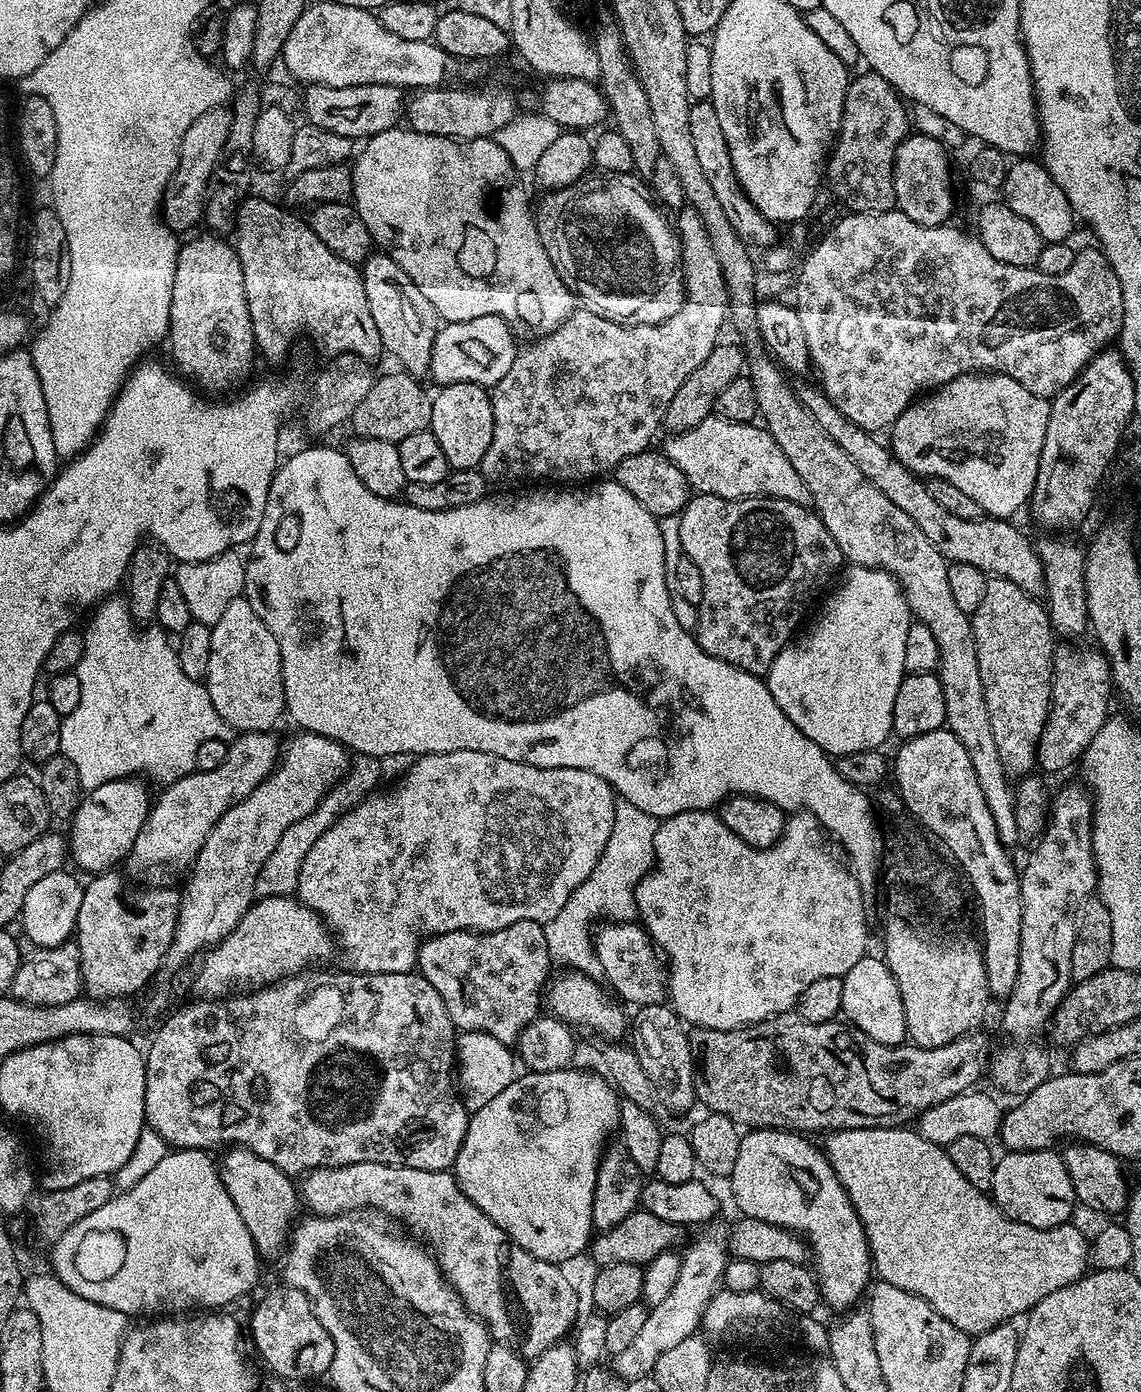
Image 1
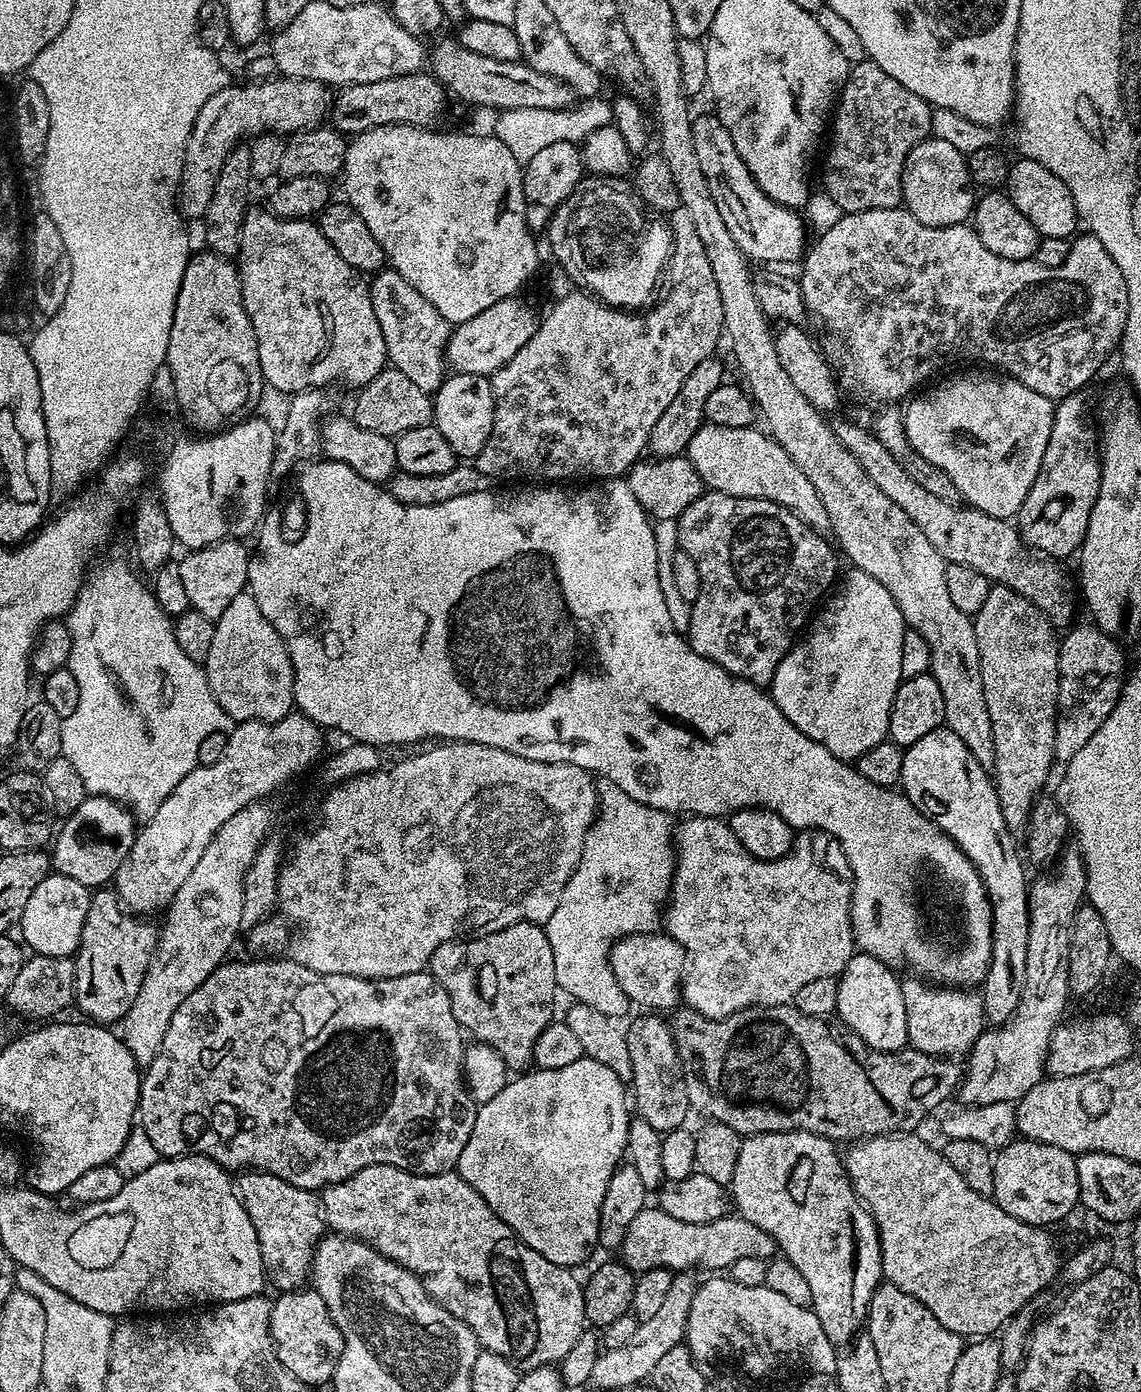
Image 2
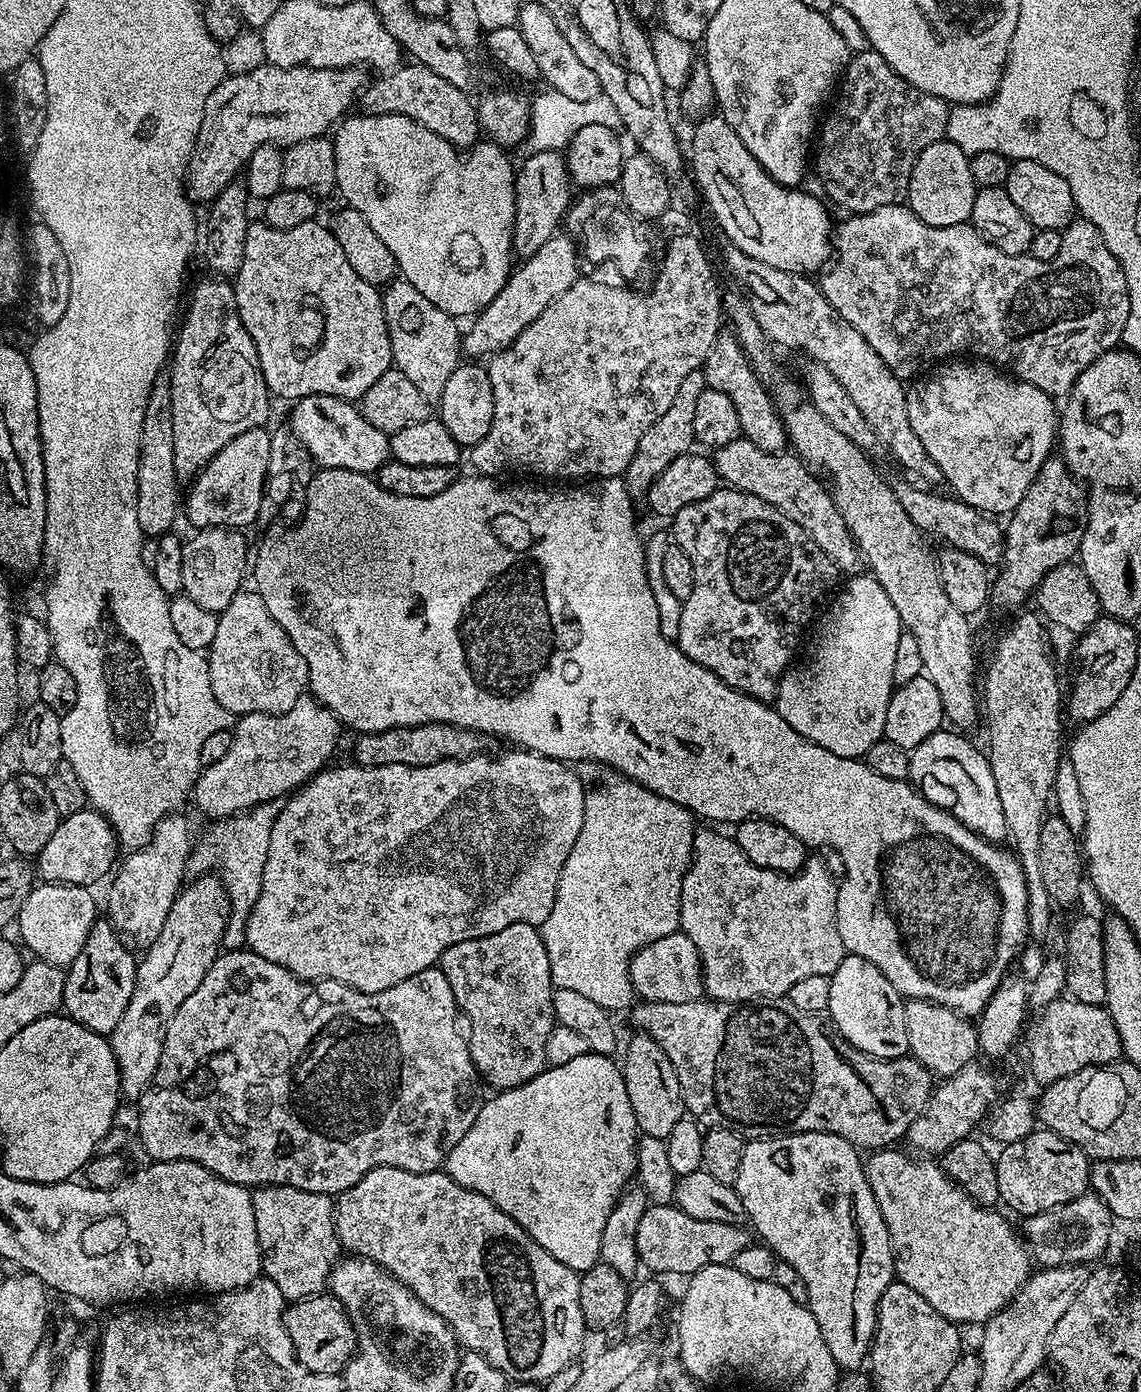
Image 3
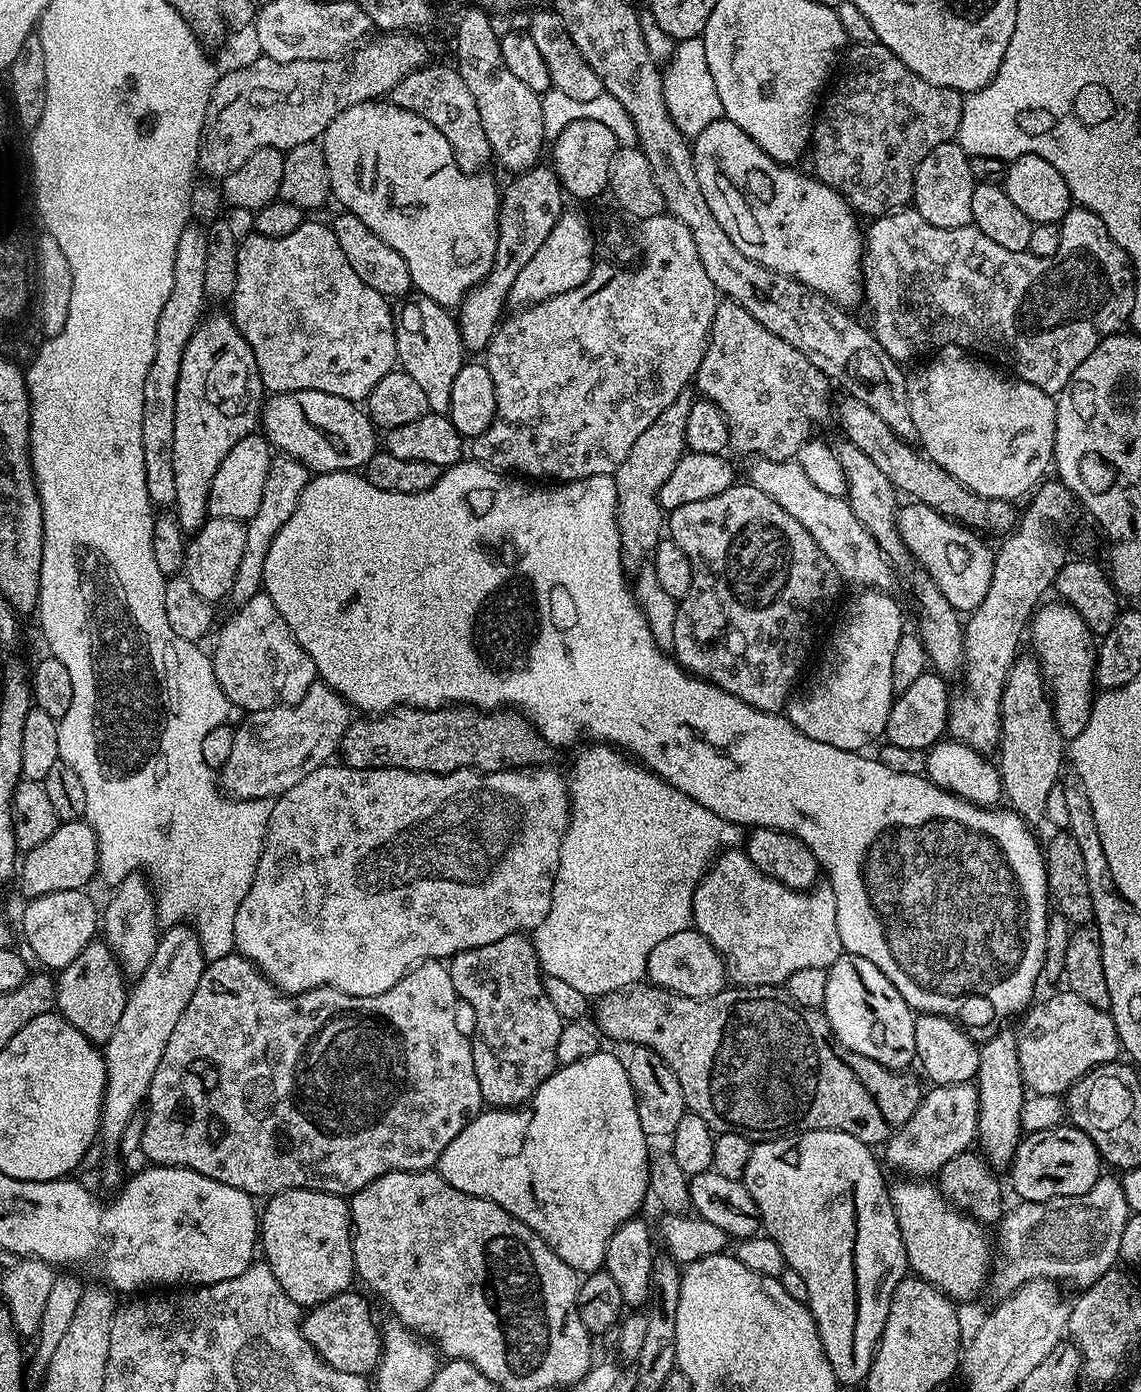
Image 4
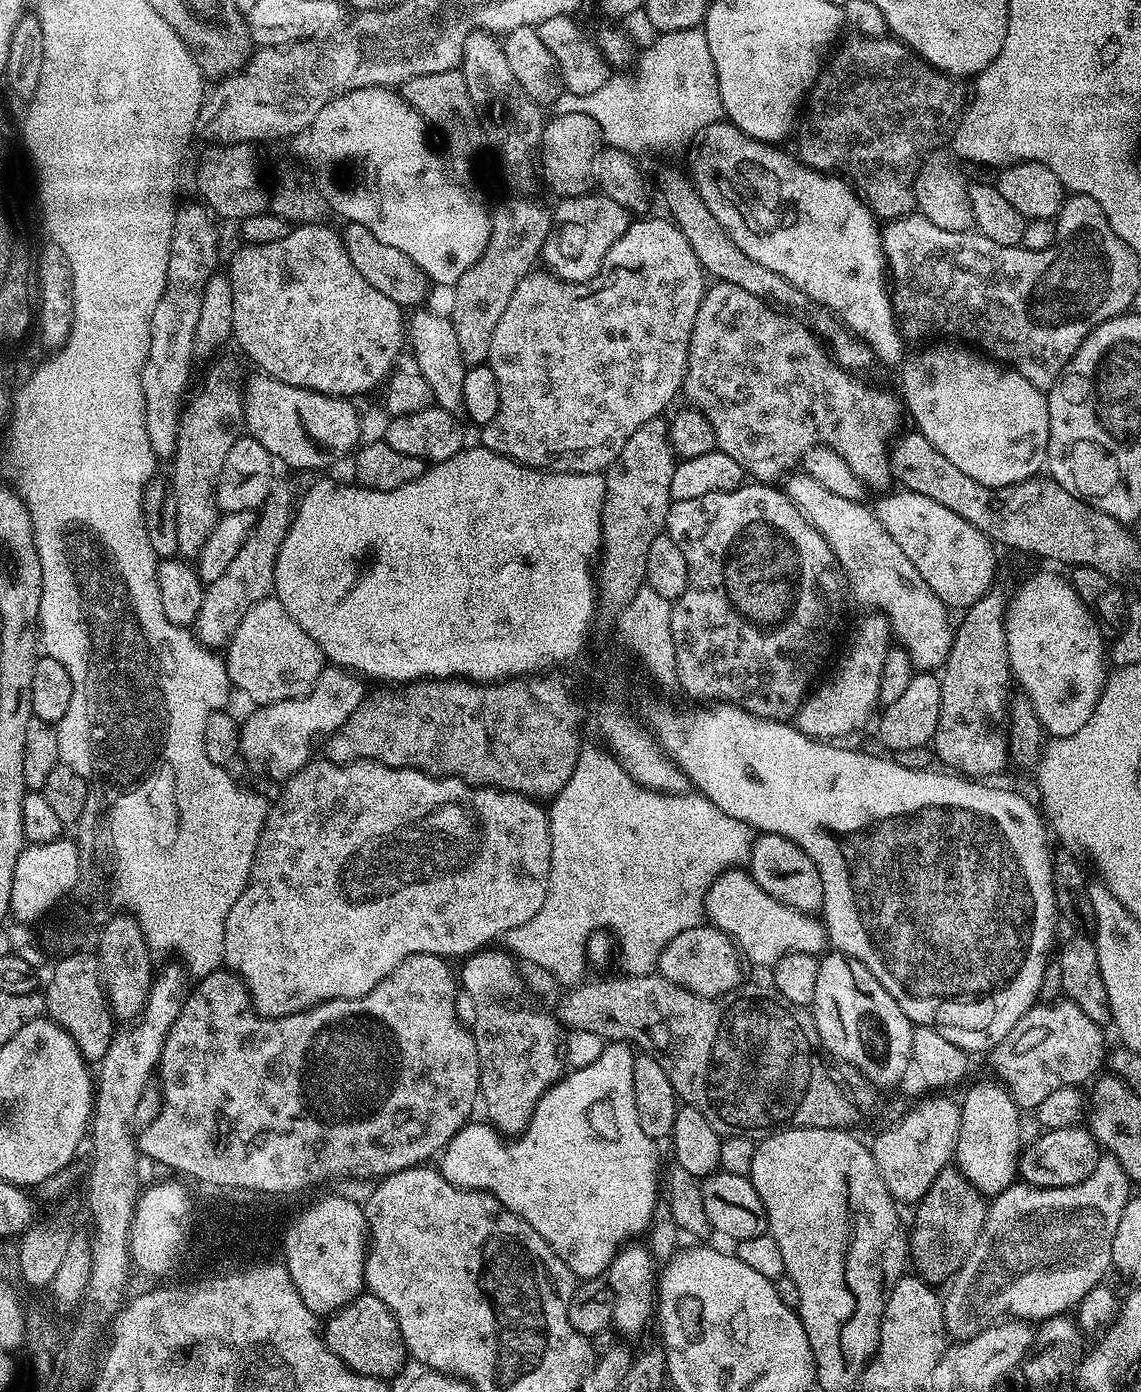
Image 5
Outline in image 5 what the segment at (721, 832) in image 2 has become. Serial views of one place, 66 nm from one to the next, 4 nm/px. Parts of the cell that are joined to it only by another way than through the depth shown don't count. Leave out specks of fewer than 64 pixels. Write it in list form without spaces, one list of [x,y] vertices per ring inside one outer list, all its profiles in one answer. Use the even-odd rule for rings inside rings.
[[[733,866],[728,871],[722,872],[718,879],[708,887],[708,893],[704,895],[704,915],[711,927],[717,928],[719,932],[726,933],[732,939],[732,943],[736,945],[747,963],[749,960],[752,964],[775,966],[791,952],[820,954],[830,944],[828,930],[824,927],[824,921],[819,915],[803,912],[798,908],[791,908],[783,904],[778,898],[768,894],[762,886],[758,886],[758,882],[753,878],[751,871],[740,866]]]

